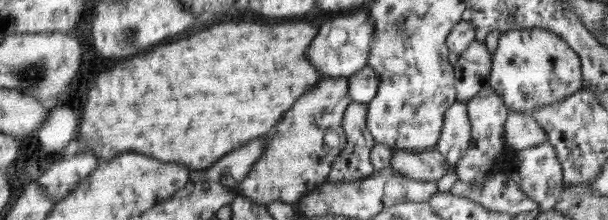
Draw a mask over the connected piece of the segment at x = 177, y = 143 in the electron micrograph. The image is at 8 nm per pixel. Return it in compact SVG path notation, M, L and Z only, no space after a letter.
M254 19L250 22L224 22L224 24L216 24L208 30L202 30L194 36L182 38L178 42L172 44L158 45L152 52L142 54L140 58L134 56L130 60L124 60L122 64L116 64L112 70L106 70L100 74L100 78L96 78L94 86L88 92L88 100L84 106L84 116L82 122L78 126L78 136L86 142L84 151L92 151L94 156L99 158L99 162L113 159L116 154L123 152L142 152L146 156L158 156L158 160L166 163L184 163L191 171L198 176L204 169L213 166L217 160L224 158L230 151L236 150L238 147L244 146L252 139L264 137L274 129L274 126L281 122L283 116L293 108L293 104L305 95L306 92L312 90L322 80L320 71L306 58L306 50L312 42L312 39L318 34L321 24L314 22L282 22L282 24L264 24L264 28L260 30L262 24L254 24Z

